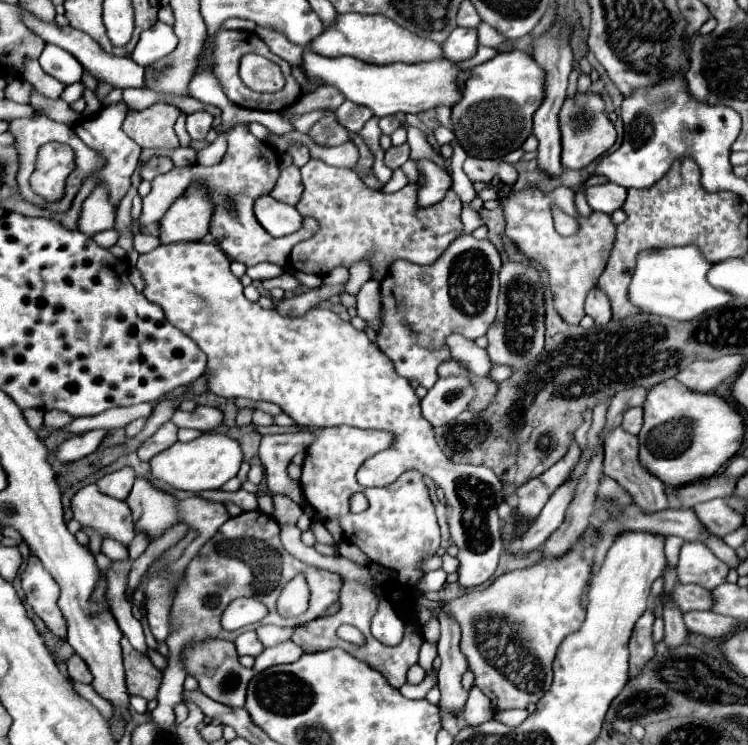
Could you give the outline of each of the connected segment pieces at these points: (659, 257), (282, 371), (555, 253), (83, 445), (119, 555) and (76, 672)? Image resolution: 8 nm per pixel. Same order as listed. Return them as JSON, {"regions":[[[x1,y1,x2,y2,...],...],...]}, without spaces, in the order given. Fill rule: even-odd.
{"regions":[[[674,246,674,248,656,248,644,250,636,258,636,272,628,286,630,302,646,314,668,316,674,320,692,320,706,310,718,308,732,300,728,292,712,288,706,280,708,264,696,246]],[[188,242,188,244,168,244,168,246,158,246,146,254,140,254,138,262,136,262,136,268,138,272,142,274,142,280,144,280,144,296,158,304,168,322,174,324,178,330,182,330,188,338,192,338,200,350,208,356,208,364,206,364,206,376,208,376,208,390,214,392,216,396,222,396,222,398,250,398,250,400,268,400,268,402,274,402,282,408,284,414,288,414,298,426,306,426,306,428,326,428,326,426,354,426,354,428,362,428,362,430,384,430,384,432,390,432,394,434,394,442,388,450,384,452,378,452,377,455,366,460,358,469,358,482,362,486,388,486,392,484,402,472,406,470,418,470,420,474,432,478,442,490,444,490,444,498,446,498,446,506,450,510,448,514,448,526,450,526,450,538,454,540,456,548,458,548,458,584,462,588,474,588,474,586,480,586,484,584,496,570,498,566,498,558,502,554,502,542,500,542,500,518,498,518,498,504,502,502,502,482,498,480,498,476,484,468,484,466,472,466,472,464,464,464,464,466,456,466,452,460,448,460,444,456,444,452,438,448,438,442,434,438,434,426,428,424,428,420,422,416,422,410,420,410,420,398,414,394,414,388,410,386,410,382,402,376,396,374,396,368,392,364,392,360,366,336,366,332,362,330,356,330,350,322,344,322,342,318,338,318,338,314,334,314,332,310,328,308,322,308,322,306,316,306,316,308,310,308,304,316,282,316,276,308,270,308,270,310,264,310,258,302,250,302,248,298,244,298,242,294,242,284,240,280,230,272,230,260,228,256,214,244,206,244,206,242]],[[558,186,550,194,542,194,536,188,526,188,522,192,500,196,494,188,482,188,478,196,482,200,499,200,503,203,505,217,505,235,518,246,522,254,526,254,532,262,538,262,550,274,550,288,554,292,554,306,560,316,568,324,580,324,584,318,584,298,588,288,594,286,596,276,600,276,604,260,608,260,614,238,616,238,616,224,604,212,592,212,590,218,578,218,574,204,570,204,570,188],[550,204,558,204,564,212,578,218,580,230,574,236,560,236,554,230],[516,228,516,230,510,230]],[[106,430,72,436,70,440,66,440,66,442,62,442,62,444,56,446,56,450,54,450,54,460,56,460,58,464,70,464,70,462,82,460,84,456,88,456,88,454,92,454,92,452,98,450,104,432,106,432]],[[104,540,102,542,102,554,106,554,112,562,128,560,128,550,122,544,116,544,116,540]],[[72,654,72,658,68,658,66,666,68,666,68,674,70,674,72,680,78,680,78,682,84,682,84,684,92,682,92,674,90,674,88,666,84,664,84,660,80,660,78,654]]]}

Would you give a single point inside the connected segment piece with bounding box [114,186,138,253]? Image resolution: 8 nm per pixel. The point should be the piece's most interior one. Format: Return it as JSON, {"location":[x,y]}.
{"location":[123,224]}

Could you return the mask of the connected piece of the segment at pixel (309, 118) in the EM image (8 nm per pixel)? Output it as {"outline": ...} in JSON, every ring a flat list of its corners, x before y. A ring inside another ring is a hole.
{"outline":[[314,110,314,112,308,112,308,114,304,114,304,116,294,116,294,120,290,120,290,122,292,122,292,126,294,126,298,132,308,132,318,120,324,118,322,112,324,112,324,110]]}

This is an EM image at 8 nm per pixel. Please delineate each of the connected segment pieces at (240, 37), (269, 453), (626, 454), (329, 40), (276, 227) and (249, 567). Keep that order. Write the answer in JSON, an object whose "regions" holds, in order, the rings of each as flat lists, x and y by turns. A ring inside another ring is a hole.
{"regions":[[[220,30,216,36,214,36,214,42,212,42,212,64,208,62,202,62,202,56,198,58,198,66,196,66,196,74,202,72,202,68,210,70,214,74,214,78,220,82,224,94,228,96,228,100,232,100,234,104,238,106,244,106,244,108,254,108,254,110,268,110,268,112,280,112,288,106,292,106,300,96,302,96,302,88,298,86,298,82,294,80,292,72,290,72,290,64,286,60,282,60,280,56,272,54,270,48,254,34,254,32,244,32,244,30],[244,54,260,54,272,62,276,62,280,66,280,70,284,70,282,74,286,76,286,86,280,90,280,92,274,92,274,94,262,94,262,92,252,92,250,88,246,88,242,84,239,76,239,64,240,58]],[[310,432,296,434,274,434,264,436,260,444,260,462,264,466,266,484,272,494,284,494,292,498,296,504,302,504,302,488,298,480,288,476,288,464,294,454,304,452,306,446,312,444]],[[622,426,610,430,604,434,602,440,602,450,604,450,604,474,612,476,614,480,620,480,620,484,624,484,624,488,628,488,628,492,632,492,634,504,646,512,660,512,664,508,668,508,668,496,666,496,666,486,656,480,656,476,650,476,638,462,638,438,624,432]],[[338,14,336,26,326,28,316,40,312,40,310,48,324,56,352,56,352,58,360,58,368,64,394,64,394,62,418,64,418,62,432,62,432,60,444,58,440,44,408,32,408,30,396,26,396,22,392,22,380,14,374,14,374,16]],[[272,196,258,198,254,204,254,214,270,236,286,236,302,228,302,216,298,210,290,204,272,200]],[[260,510,242,512,236,518,230,518,220,526,220,530,198,550,198,554,190,560,186,566,186,574,176,590,176,598,172,602,170,610,170,622,172,630,166,638,168,646,168,666,162,672,162,686,158,690,158,706,150,712,152,720,162,728,170,728,176,722,174,706,182,702,182,684,186,678,184,666,180,662,180,652,184,646,188,646,194,640,206,640,206,638,220,638,220,640,236,640,244,628,236,632,228,632,220,628,220,616,224,608,240,596,260,596,260,600,268,606,268,616,262,620,262,624,276,624,276,626,298,626,306,624,308,620,320,618,332,604,340,600,340,588,344,580,334,572,313,568,307,564,300,564,294,556,290,556,282,544,280,544,280,526,274,518],[296,574,304,574,310,589,308,610,304,616,296,618,282,618,276,610,276,600,280,596,280,590,286,582,290,582]]]}

